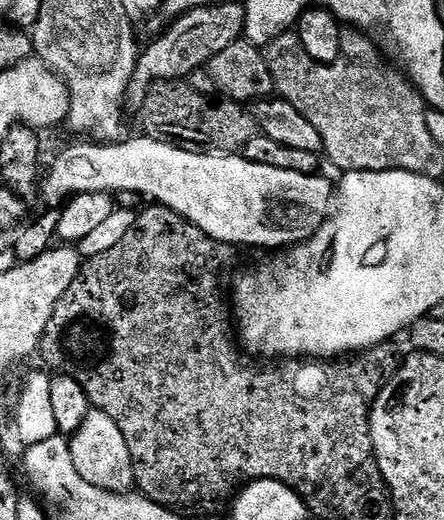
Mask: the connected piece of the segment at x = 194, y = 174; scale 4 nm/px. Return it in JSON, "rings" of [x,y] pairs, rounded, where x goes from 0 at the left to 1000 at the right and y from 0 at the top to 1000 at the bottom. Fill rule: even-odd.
{"rings":[[[331,262],[313,263],[250,277],[171,269],[180,273],[149,283],[117,321],[106,321],[95,381],[99,373],[106,394],[126,400],[176,373],[291,365],[401,408],[507,475],[655,475],[700,458],[750,402],[750,352],[745,358],[718,333],[599,323],[599,315],[572,315],[538,294],[439,296]]]}

